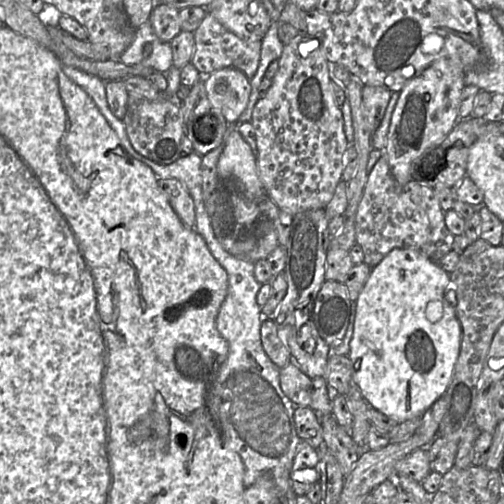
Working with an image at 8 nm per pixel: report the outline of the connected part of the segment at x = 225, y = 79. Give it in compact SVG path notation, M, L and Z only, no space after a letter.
M227 67L203 76L208 99L218 107L229 124L238 123L251 94L250 79L236 68Z

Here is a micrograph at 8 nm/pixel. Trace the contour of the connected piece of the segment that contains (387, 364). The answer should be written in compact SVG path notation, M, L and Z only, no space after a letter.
M394 248L379 264L371 269L370 275L355 301L356 314L348 354L348 358L352 363L352 380L359 387L362 396L370 407L398 423L421 417L435 401L445 394L451 381L460 352L462 331L455 307L444 297L444 293L449 287L451 287L449 274L441 269L435 261L428 259L419 251L411 248Z

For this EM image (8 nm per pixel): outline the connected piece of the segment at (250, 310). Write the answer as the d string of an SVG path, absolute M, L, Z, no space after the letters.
M62 65L63 73L79 86L93 100L100 113L103 115L109 126L118 136L122 146L135 159L147 165L158 179L173 178L179 180L190 193L195 204L195 231L205 240L212 256L225 269L228 275L228 288L226 297L221 304L217 318L216 327L219 333L227 340L229 344L229 353L225 362L220 367L215 379L210 385L207 394L207 407L215 422L221 428L223 435L230 448L237 452L245 466L244 485L251 486L264 473L271 473L275 484L279 490L282 503L282 495L284 495L290 487L290 474L293 467L295 455L298 451L301 438L296 431L294 421L294 412L296 405L285 395L280 386L280 369L277 367L266 354L261 341L261 325L263 316L261 307L257 304L257 293L261 285L254 276L255 263L237 258L230 254L217 238L211 219L206 211L202 192L202 156L193 151L187 156L181 156L171 164L158 164L149 158L141 155L132 146L126 132L125 124L122 119L117 118L110 110L106 97L105 81L88 74L76 67Z

